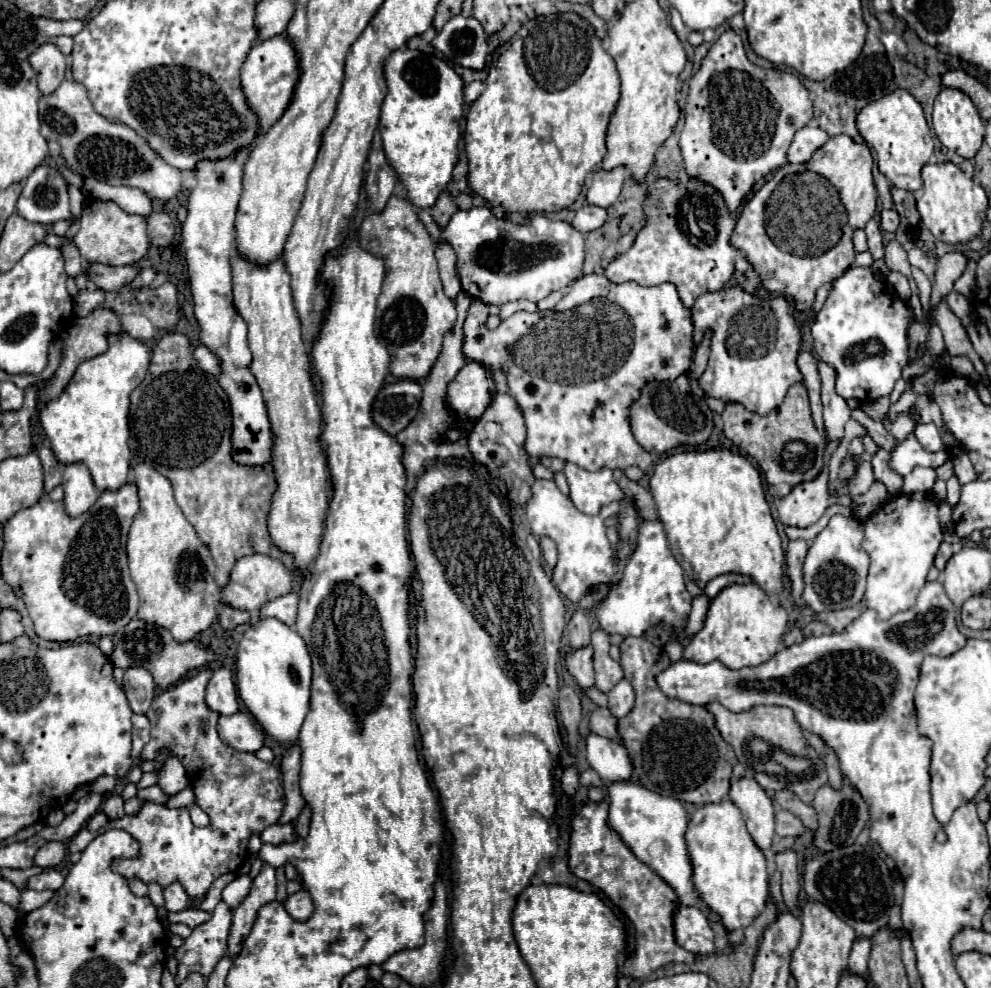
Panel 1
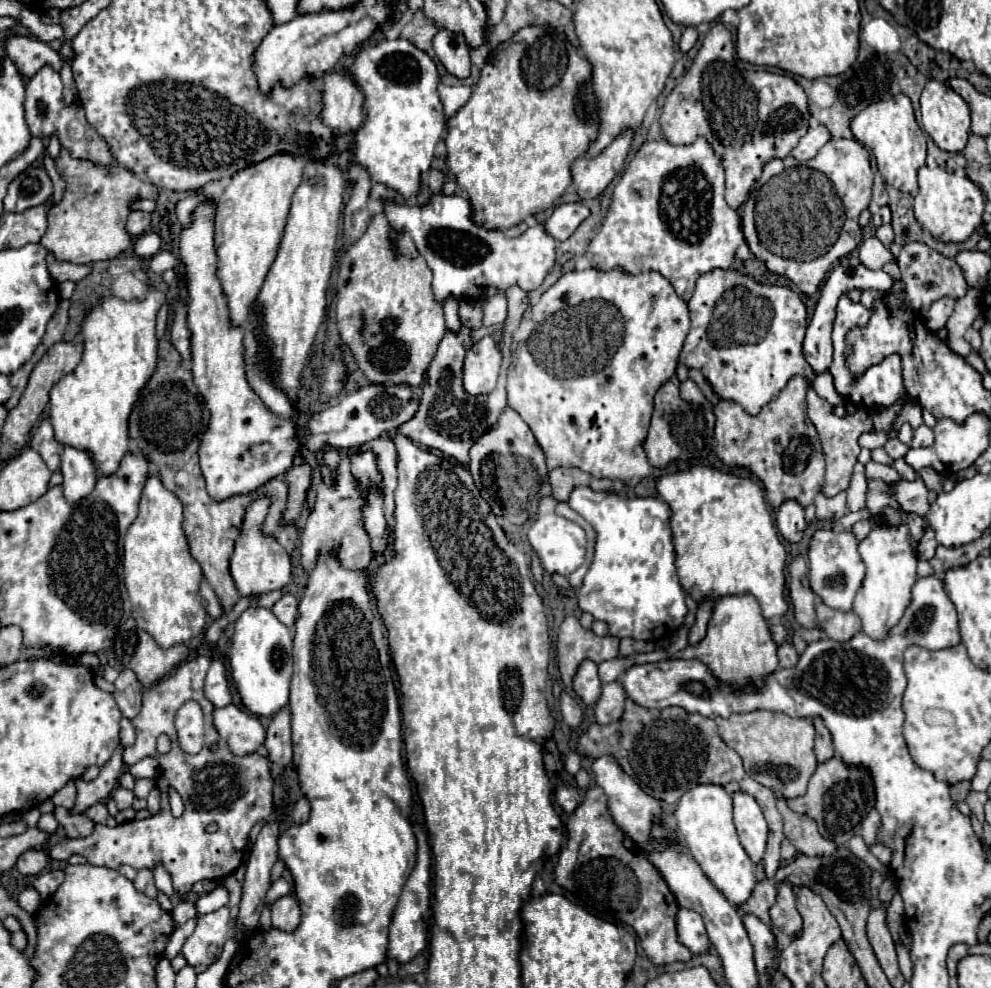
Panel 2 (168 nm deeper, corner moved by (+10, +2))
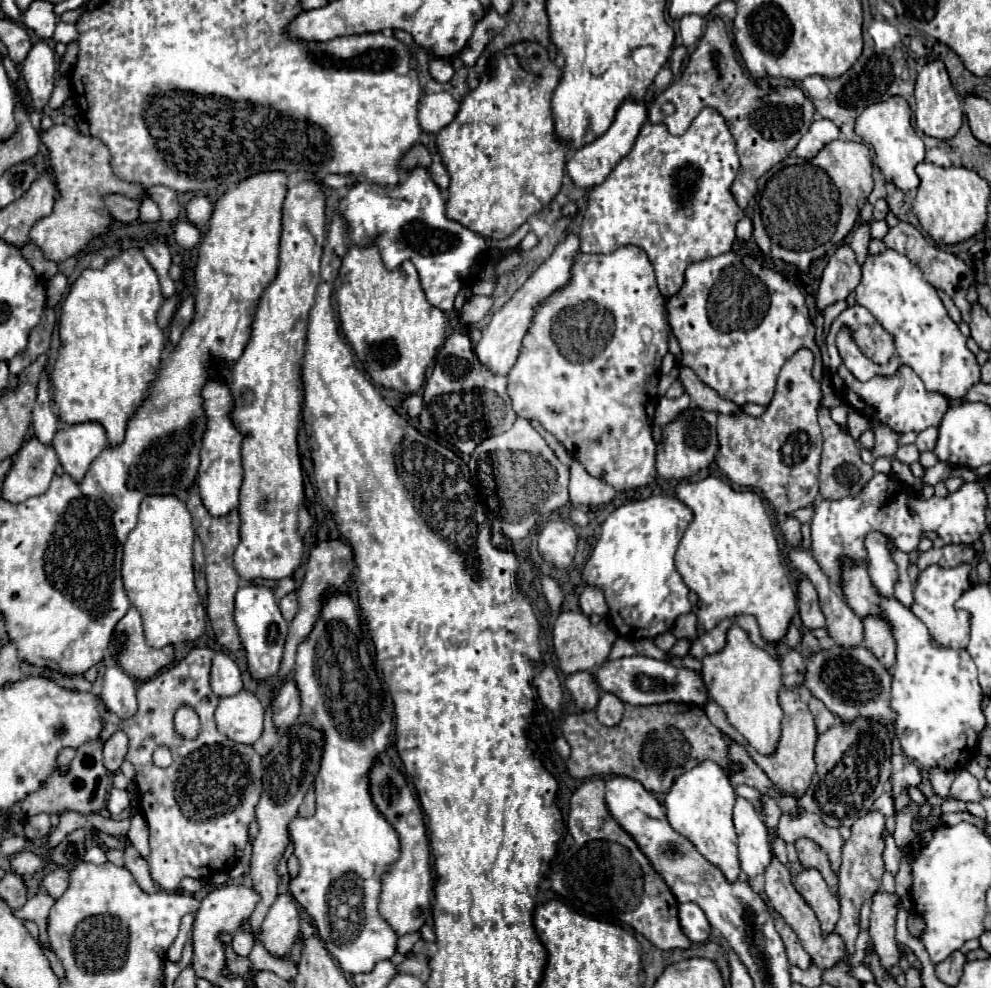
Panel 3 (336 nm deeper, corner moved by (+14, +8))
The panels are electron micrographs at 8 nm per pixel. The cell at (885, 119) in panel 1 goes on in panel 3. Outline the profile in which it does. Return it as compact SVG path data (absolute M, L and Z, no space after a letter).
M894 96L886 102L872 104L856 120L856 134L864 140L864 144L870 144L874 148L876 162L884 174L884 180L896 184L904 192L920 186L920 180L914 172L914 168L916 168L916 164L924 162L924 142L912 128L910 116L912 116L912 112L910 112L908 102L902 100L900 96Z

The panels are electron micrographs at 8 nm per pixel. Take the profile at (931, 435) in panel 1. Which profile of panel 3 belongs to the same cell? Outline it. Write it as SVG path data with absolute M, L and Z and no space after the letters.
M926 428L918 434L916 438L916 448L920 452L926 452L926 450L932 450L936 446L936 438L938 438L938 428Z

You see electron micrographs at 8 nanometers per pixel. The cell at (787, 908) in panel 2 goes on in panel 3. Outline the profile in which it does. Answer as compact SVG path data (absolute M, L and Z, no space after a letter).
M780 928L780 936L784 940L786 946L786 954L788 954L788 962L792 966L798 966L802 970L810 968L810 956L806 956L806 950L802 948L802 944L798 944L798 936L794 936L794 932L790 932L790 928Z

